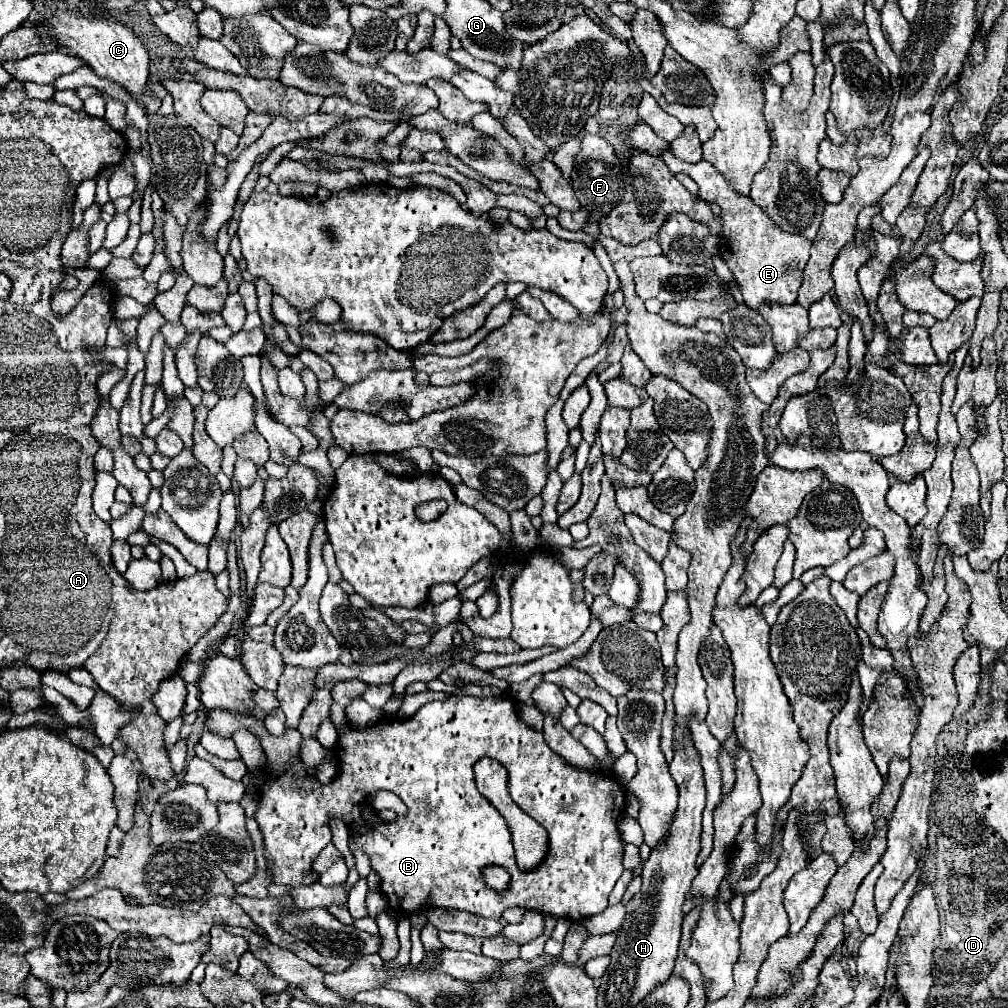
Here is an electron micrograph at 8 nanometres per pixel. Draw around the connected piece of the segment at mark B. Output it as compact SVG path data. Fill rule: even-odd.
M447 697L445 701L433 701L433 703L427 703L423 705L413 717L409 719L401 719L401 717L389 717L389 715L383 715L377 723L369 725L369 727L353 727L347 719L345 723L341 725L341 731L339 731L339 741L337 741L337 761L339 761L339 773L337 777L327 783L327 785L321 785L317 779L313 779L303 761L299 757L291 759L291 765L283 771L283 773L269 773L267 779L263 781L263 785L259 787L259 807L255 811L255 821L259 825L259 831L263 833L263 845L265 845L265 855L267 855L267 871L271 873L273 877L273 883L275 885L285 885L285 887L301 887L301 885L313 885L317 881L317 873L313 871L313 861L317 859L317 855L321 853L321 849L331 843L331 829L329 829L329 821L331 819L341 819L349 831L351 831L351 841L355 845L355 849L361 849L363 853L369 855L371 859L371 869L381 877L381 893L387 897L389 901L389 907L391 911L399 913L399 915L413 915L425 907L441 907L441 909L459 909L459 911L469 911L469 913L475 913L475 915L481 915L481 917L487 917L487 919L499 919L501 913L509 907L521 907L521 909L537 909L539 913L545 913L545 915L555 915L555 917L567 917L571 921L581 921L585 917L591 917L591 915L597 915L601 913L605 907L607 907L607 897L611 893L611 889L615 887L617 879L621 877L623 873L623 843L621 843L621 837L619 837L619 831L617 831L617 823L619 819L623 817L625 813L625 793L619 785L619 781L615 779L615 775L607 775L605 771L595 771L595 775L591 771L585 771L585 769L579 769L579 767L573 767L569 765L563 757L559 757L557 753L553 753L549 749L549 745L545 743L543 739L543 733L537 731L537 729L531 729L529 725L525 725L521 721L521 717L517 715L517 709L515 709L515 701L509 699L509 697ZM481 757L491 757L495 761L499 761L509 777L507 777L507 789L509 789L509 795L511 799L529 815L533 817L537 823L541 823L547 833L549 833L549 851L545 855L545 861L541 861L535 869L531 871L521 871L515 863L515 849L513 849L513 843L511 843L511 831L503 819L503 815L477 791L475 787L475 777L473 777L473 765L481 759ZM377 791L393 791L401 797L401 801L407 805L409 813L407 817L399 817L395 821L385 821L377 815L377 811L369 805L369 799L373 793ZM491 865L499 865L503 869L509 871L509 885L507 885L507 891L503 893L503 897L495 897L495 889L487 887L483 883L483 867L491 867Z

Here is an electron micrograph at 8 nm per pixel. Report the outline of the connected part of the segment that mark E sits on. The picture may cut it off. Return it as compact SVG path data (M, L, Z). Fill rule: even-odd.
M661 151L659 157L665 161L671 173L687 173L699 185L699 197L703 201L721 207L723 241L719 243L719 253L733 271L743 301L751 309L757 309L765 301L777 301L787 305L795 303L797 291L803 281L803 269L809 259L811 241L803 239L803 235L779 231L779 227L775 227L775 223L771 223L771 219L767 219L767 215L749 197L731 191L731 187L727 187L727 181L723 181L715 167L711 167L711 163L685 163L681 159L675 159L671 151Z

